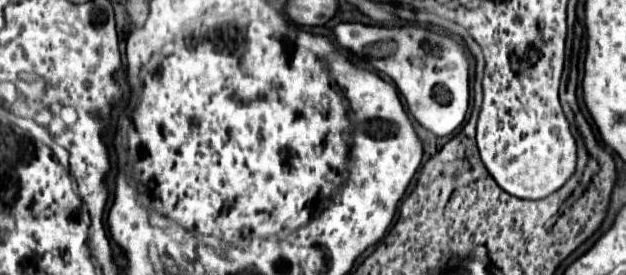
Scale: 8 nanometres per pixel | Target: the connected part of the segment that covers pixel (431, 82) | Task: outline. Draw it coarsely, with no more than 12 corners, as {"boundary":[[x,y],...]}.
{"boundary":[[338,23],[436,137],[468,111],[468,61],[422,27]]}

